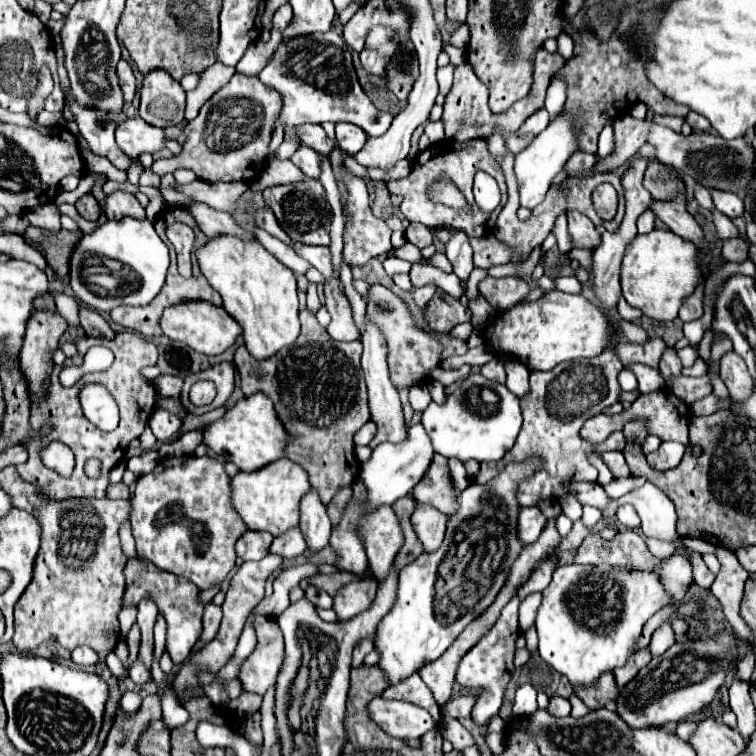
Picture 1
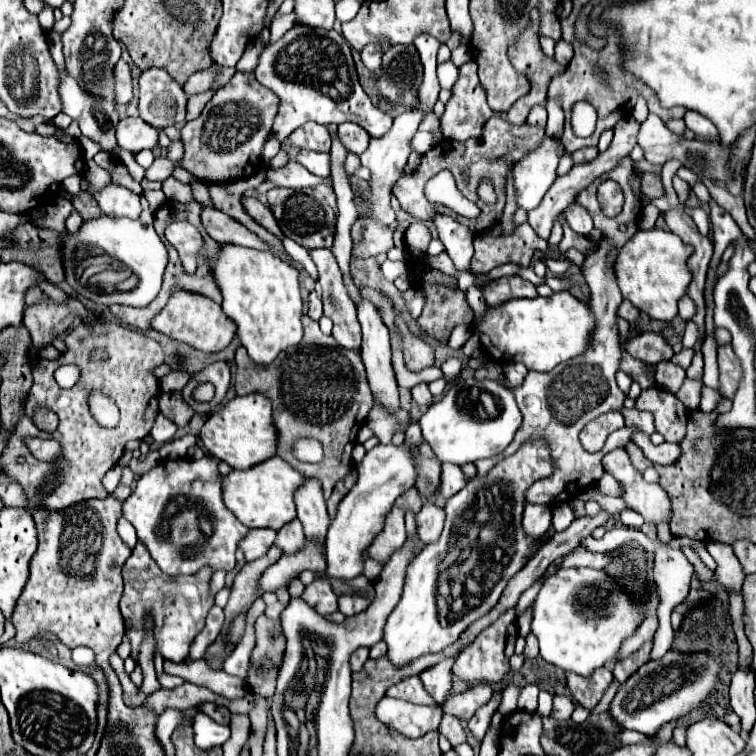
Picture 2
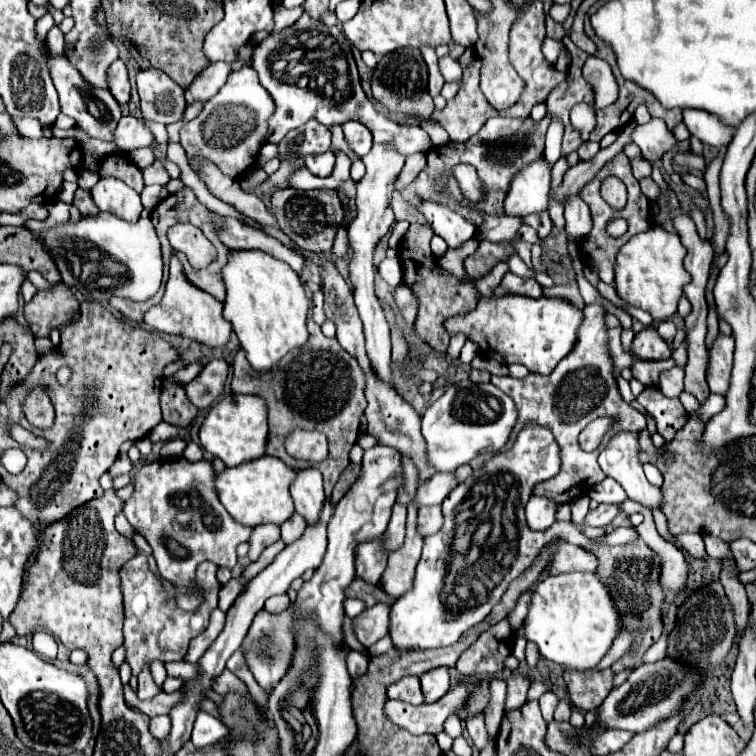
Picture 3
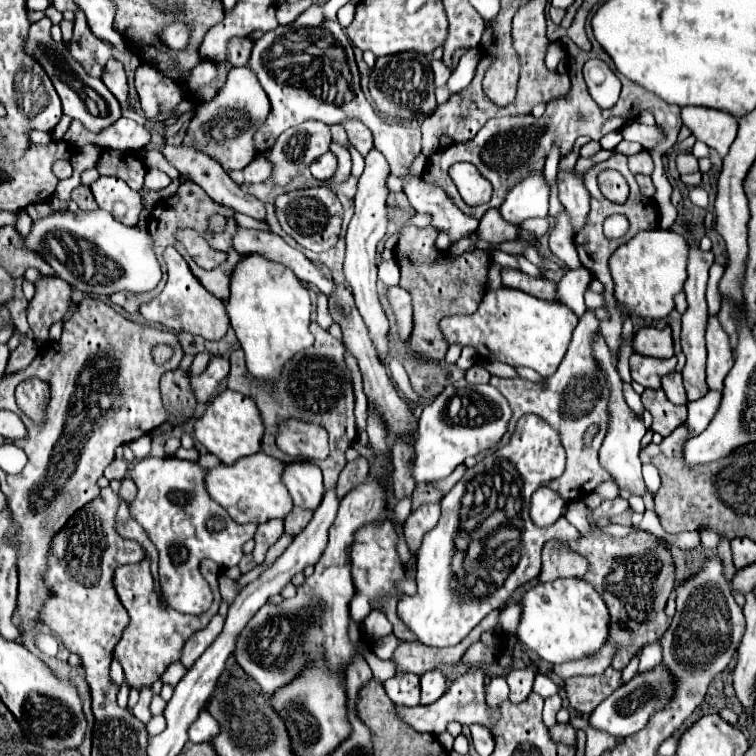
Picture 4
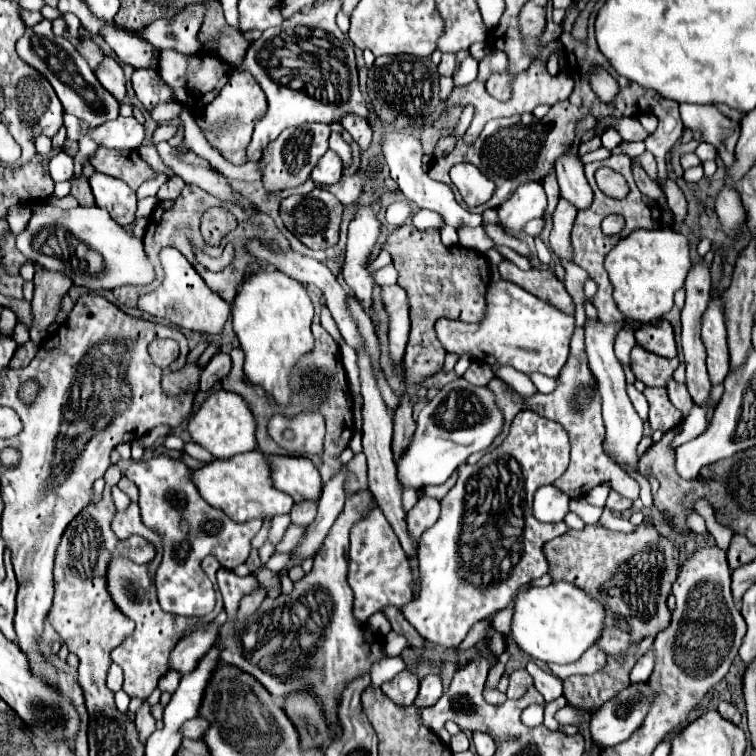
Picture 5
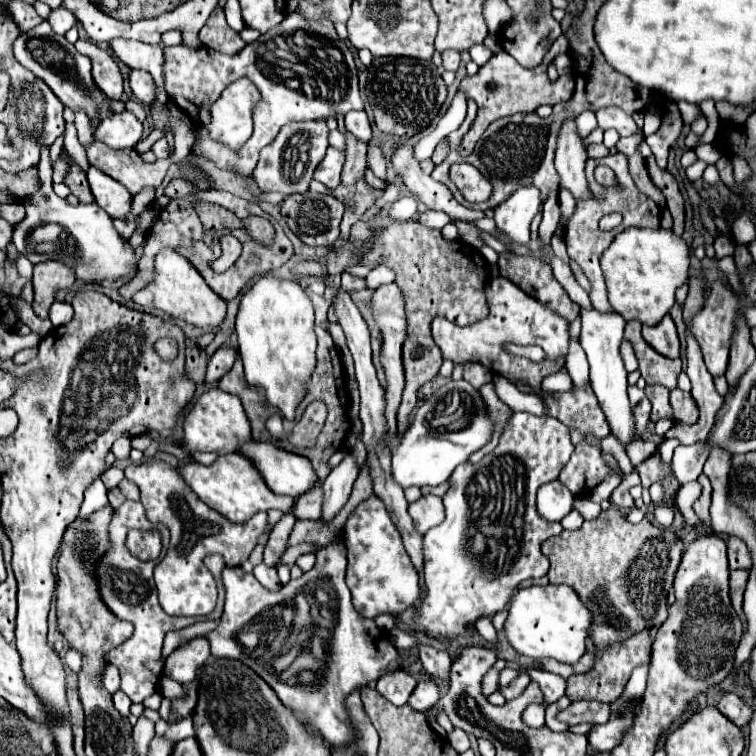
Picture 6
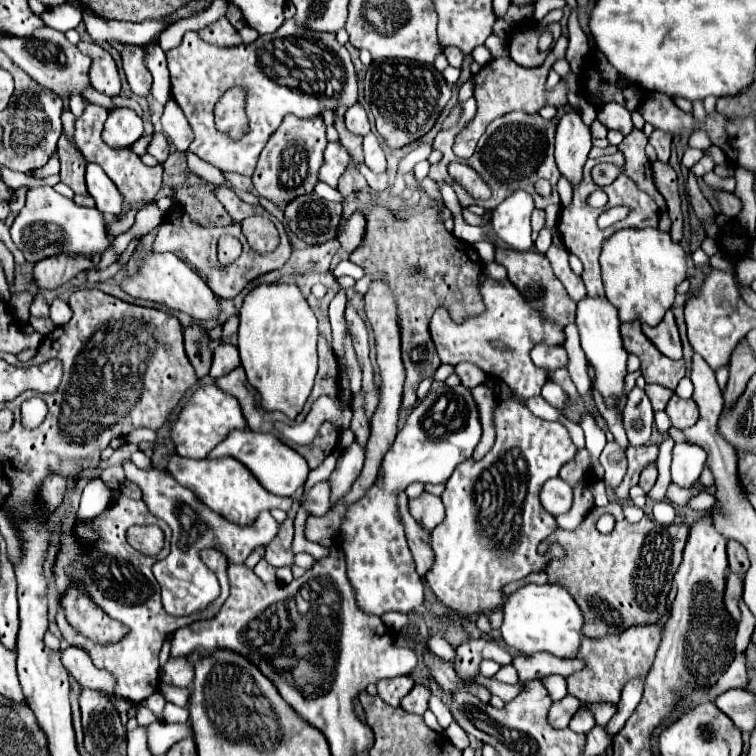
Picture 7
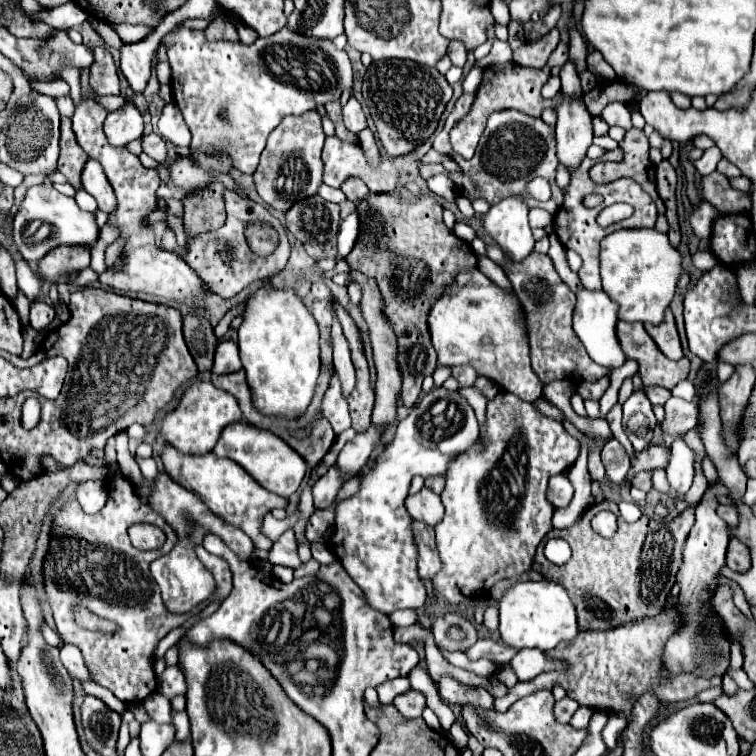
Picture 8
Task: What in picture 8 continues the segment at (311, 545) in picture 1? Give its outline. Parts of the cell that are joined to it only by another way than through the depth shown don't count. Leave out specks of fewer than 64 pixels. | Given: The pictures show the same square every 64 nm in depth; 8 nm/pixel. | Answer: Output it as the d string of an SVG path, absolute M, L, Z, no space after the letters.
M238 422L238 424L226 426L222 432L222 438L218 440L218 444L214 446L212 452L220 458L230 458L230 460L238 462L246 472L252 474L252 478L258 484L262 484L266 490L276 492L278 496L284 496L284 498L292 496L300 488L300 484L306 476L306 470L308 470L304 458L296 450L292 450L282 438L278 438L276 434L272 434L268 430L254 428L248 422Z

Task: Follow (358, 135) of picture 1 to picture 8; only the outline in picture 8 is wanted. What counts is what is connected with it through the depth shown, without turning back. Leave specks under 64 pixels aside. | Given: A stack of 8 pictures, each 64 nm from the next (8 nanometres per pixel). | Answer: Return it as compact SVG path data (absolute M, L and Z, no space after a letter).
M351 96L350 100L348 100L348 104L342 108L342 114L344 114L344 124L346 124L346 128L348 128L350 132L358 134L358 132L362 132L364 128L368 128L366 116L364 116L364 112L362 112L362 106L358 104L358 100L356 100L354 96Z

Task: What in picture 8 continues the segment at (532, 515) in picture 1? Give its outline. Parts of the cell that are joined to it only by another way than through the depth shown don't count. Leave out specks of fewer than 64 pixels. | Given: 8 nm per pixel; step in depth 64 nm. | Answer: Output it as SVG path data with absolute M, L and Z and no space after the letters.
M564 474L552 476L548 482L548 492L546 492L546 500L558 510L558 508L566 508L572 500L574 488L570 484L570 480Z

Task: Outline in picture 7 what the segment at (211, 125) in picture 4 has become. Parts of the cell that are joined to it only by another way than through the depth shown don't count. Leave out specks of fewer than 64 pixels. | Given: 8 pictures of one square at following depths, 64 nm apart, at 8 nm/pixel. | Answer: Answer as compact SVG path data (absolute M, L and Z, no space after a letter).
M230 88L214 108L216 130L228 134L232 140L242 138L248 130L244 104L246 104L246 90Z

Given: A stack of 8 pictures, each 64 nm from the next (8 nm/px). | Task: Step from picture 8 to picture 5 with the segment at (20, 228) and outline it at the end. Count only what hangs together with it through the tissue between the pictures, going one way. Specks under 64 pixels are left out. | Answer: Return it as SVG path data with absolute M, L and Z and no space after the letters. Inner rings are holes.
M48 202L42 204L42 208L36 208L32 212L32 218L30 218L30 224L28 228L16 236L18 240L18 250L28 258L28 260L34 260L38 262L40 266L48 268L48 270L56 270L56 272L64 272L66 276L72 278L72 282L76 286L84 286L92 292L96 290L114 290L114 288L120 288L120 286L148 286L154 282L156 274L154 274L154 266L152 262L148 260L146 252L144 252L144 242L142 238L134 236L134 232L128 232L126 228L122 228L120 224L116 224L110 214L98 206L92 206L92 208L74 208L74 210L62 210L62 208L56 208L56 206L50 206ZM46 230L54 230L54 232L60 232L60 246L62 246L62 256L56 256L56 254L44 254L42 252L42 246L34 246L38 234L46 232ZM76 240L86 244L88 248L100 252L104 256L104 266L106 270L98 276L90 276L90 274L84 274L78 270L78 262L80 258L76 256Z

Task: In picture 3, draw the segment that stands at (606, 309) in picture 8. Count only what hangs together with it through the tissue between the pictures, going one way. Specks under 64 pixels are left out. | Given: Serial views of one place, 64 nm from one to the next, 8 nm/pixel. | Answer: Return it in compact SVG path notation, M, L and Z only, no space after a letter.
M622 432L614 436L606 450L600 452L600 466L606 476L614 478L628 494L630 500L642 504L648 510L656 510L662 506L662 490L652 486L638 462L638 434Z

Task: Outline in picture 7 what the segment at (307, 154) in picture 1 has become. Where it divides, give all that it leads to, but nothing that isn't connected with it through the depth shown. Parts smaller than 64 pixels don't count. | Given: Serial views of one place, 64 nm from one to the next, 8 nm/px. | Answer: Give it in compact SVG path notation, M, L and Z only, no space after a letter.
M328 144L326 152L324 152L324 164L318 172L318 180L326 182L332 188L336 188L338 178L348 168L348 164L350 164L348 150L342 144Z

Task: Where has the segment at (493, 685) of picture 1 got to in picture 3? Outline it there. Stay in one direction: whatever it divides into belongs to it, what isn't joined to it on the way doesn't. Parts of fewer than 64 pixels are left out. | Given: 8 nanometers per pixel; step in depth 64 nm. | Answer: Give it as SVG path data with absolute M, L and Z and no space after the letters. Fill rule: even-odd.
M508 618L490 626L478 636L478 640L460 654L456 662L456 672L462 676L490 676L504 670L506 656L512 654L514 630ZM484 712L466 720L466 728L478 748L484 748L488 744L488 734L486 734L486 726L484 726Z

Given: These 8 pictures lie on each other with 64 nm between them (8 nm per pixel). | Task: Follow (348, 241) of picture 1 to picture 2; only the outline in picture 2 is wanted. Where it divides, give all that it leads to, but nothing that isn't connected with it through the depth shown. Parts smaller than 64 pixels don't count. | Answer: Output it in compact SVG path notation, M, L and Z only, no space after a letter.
M360 214L360 218L364 220L364 230L362 230L362 238L352 244L352 256L364 260L364 258L372 258L382 252L388 252L394 246L392 230L362 214Z

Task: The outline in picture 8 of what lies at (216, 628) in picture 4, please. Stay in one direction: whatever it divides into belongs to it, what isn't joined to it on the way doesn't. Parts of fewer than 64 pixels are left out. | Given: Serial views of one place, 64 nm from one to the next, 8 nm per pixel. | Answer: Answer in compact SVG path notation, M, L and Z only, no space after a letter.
M176 664L176 666L168 666L160 680L158 680L158 690L166 696L166 698L172 698L176 694L186 694L186 678L182 674L182 668Z

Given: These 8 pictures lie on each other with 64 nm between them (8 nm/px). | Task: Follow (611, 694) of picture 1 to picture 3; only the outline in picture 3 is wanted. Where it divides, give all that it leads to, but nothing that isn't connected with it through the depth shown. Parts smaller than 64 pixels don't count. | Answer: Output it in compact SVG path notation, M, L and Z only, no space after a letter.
M610 668L585 672L569 670L564 672L563 678L568 686L572 706L588 712L598 708L610 694L614 672Z

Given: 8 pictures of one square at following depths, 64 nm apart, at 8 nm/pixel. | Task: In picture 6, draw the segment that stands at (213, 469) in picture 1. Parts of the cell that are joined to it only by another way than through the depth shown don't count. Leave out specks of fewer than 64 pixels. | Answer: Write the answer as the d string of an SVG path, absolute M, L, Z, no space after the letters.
M144 460L142 464L126 466L126 478L140 488L140 502L146 510L146 518L154 524L164 524L170 530L170 544L164 560L154 568L154 580L158 588L158 600L166 614L172 616L206 616L216 606L216 582L202 564L206 554L228 554L236 544L236 558L248 558L258 542L258 536L266 530L266 512L256 514L246 524L234 524L222 514L206 506L194 490L186 486L178 468L164 460Z

